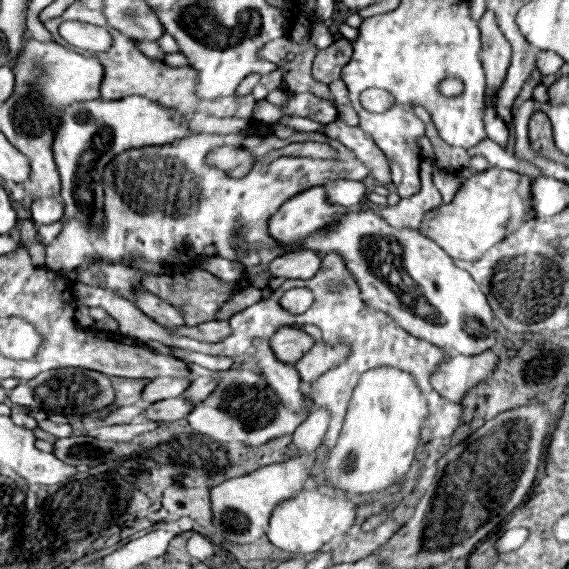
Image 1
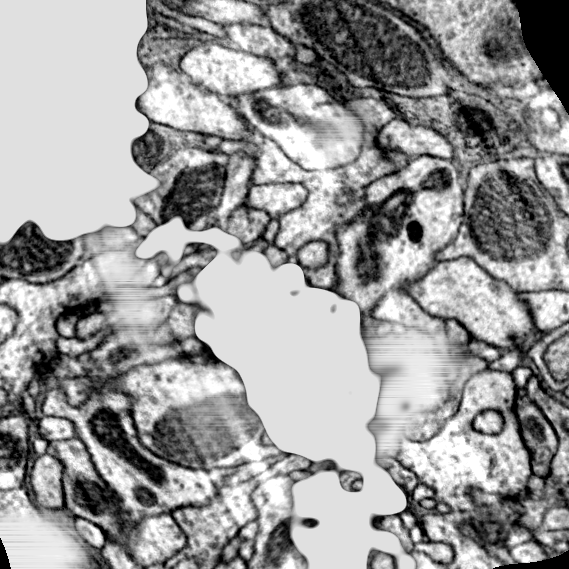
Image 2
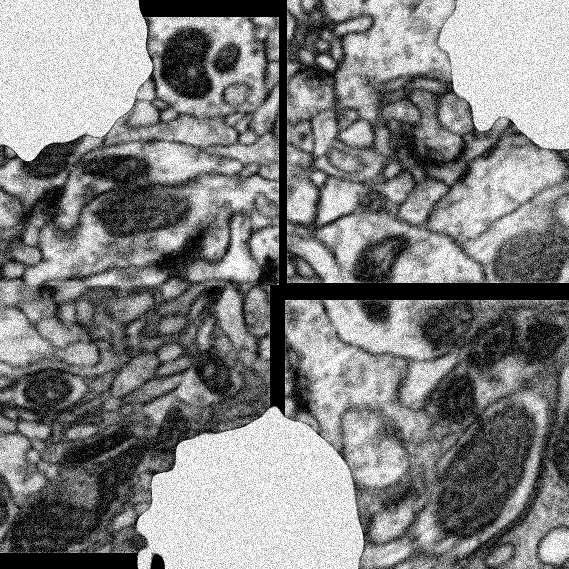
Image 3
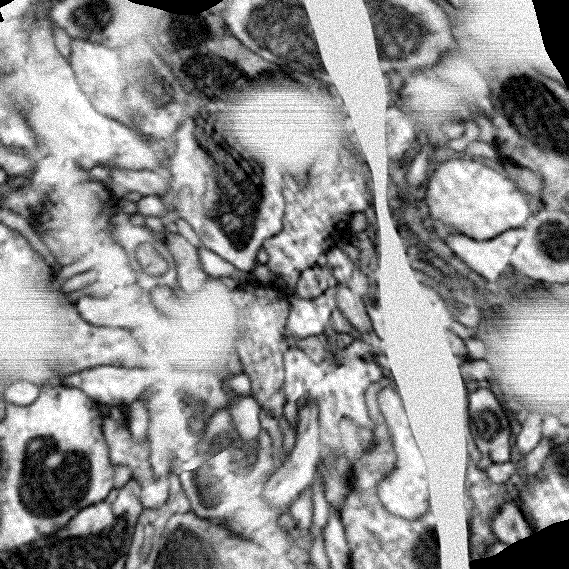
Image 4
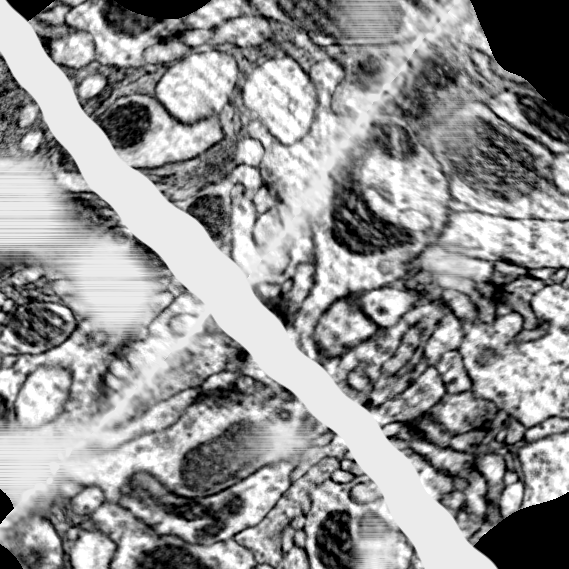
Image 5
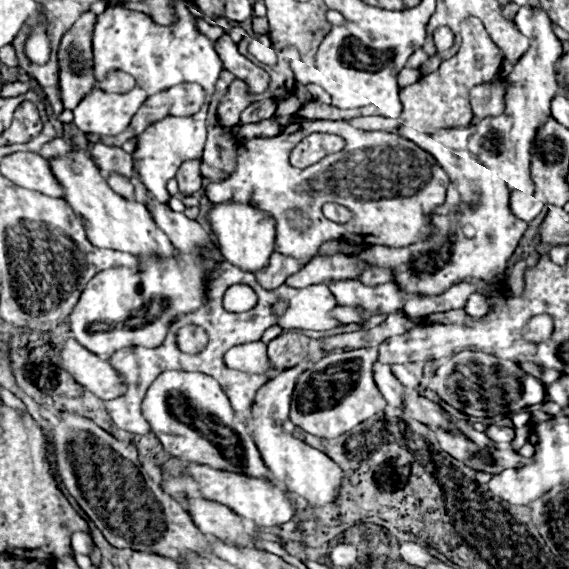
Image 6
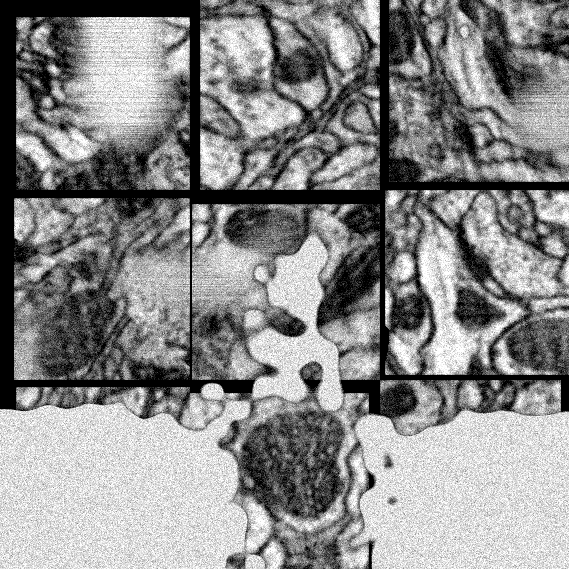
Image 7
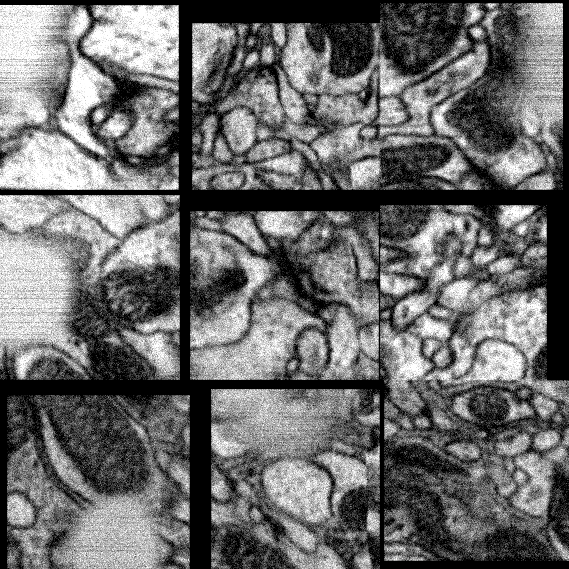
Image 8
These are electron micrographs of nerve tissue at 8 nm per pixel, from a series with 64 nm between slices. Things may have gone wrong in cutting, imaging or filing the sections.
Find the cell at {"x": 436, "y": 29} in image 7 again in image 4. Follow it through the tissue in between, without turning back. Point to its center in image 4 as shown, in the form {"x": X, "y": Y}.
{"x": 301, "y": 510}

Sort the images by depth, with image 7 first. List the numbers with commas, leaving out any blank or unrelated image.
7, 6, 2, 1, 5, 3, 8, 4

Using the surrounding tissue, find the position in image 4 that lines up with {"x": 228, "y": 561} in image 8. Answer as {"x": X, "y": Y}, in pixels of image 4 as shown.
{"x": 529, "y": 82}

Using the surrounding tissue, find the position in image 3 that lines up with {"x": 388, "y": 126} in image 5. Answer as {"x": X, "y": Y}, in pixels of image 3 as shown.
{"x": 461, "y": 336}

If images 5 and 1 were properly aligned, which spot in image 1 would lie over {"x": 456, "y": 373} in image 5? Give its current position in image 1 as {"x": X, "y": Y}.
{"x": 344, "y": 104}

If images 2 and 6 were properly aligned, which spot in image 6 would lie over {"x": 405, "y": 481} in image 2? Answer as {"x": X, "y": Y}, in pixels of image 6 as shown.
{"x": 226, "y": 47}

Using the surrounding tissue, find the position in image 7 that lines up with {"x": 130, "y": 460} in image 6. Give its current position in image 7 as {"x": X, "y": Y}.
{"x": 76, "y": 289}

